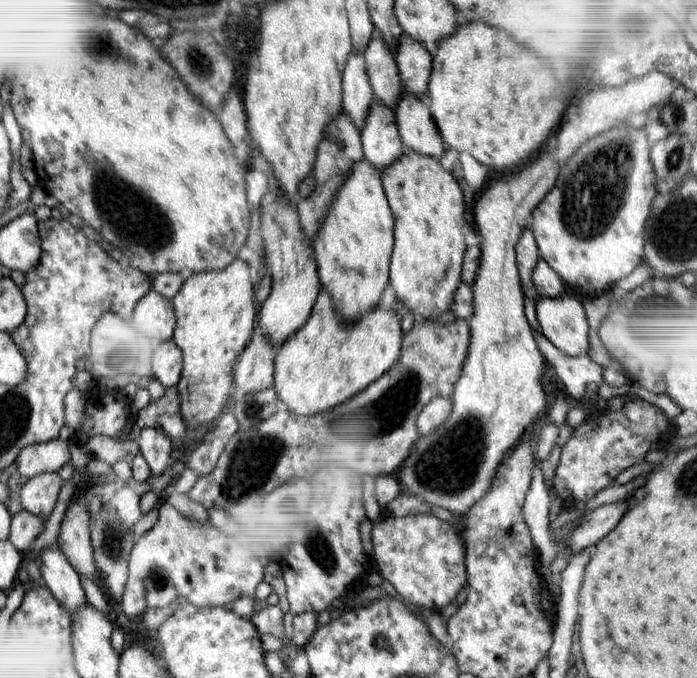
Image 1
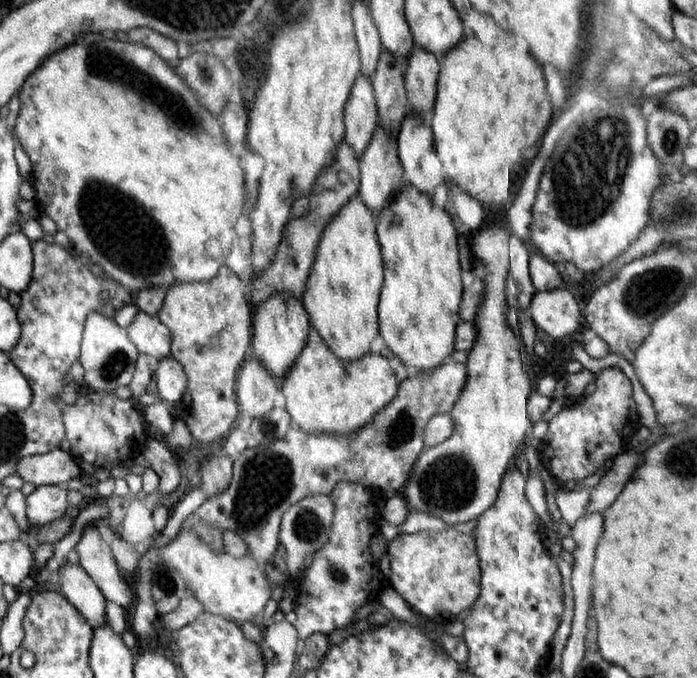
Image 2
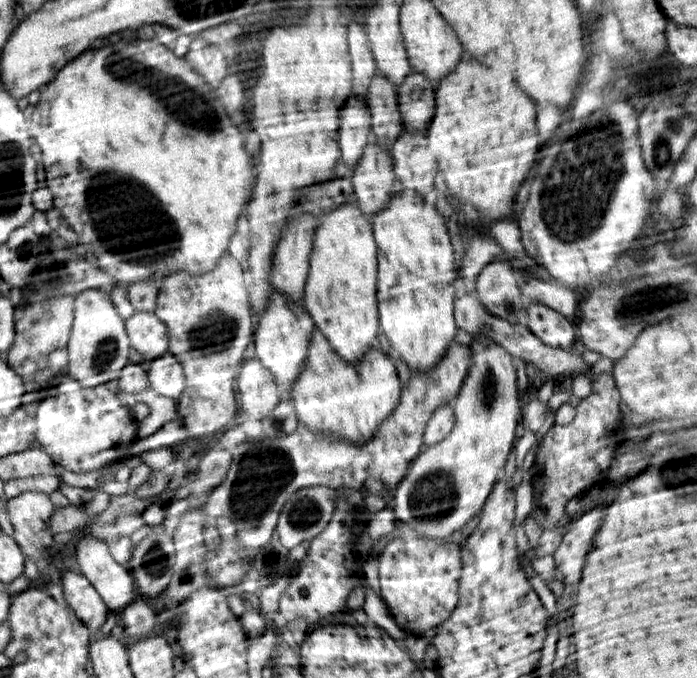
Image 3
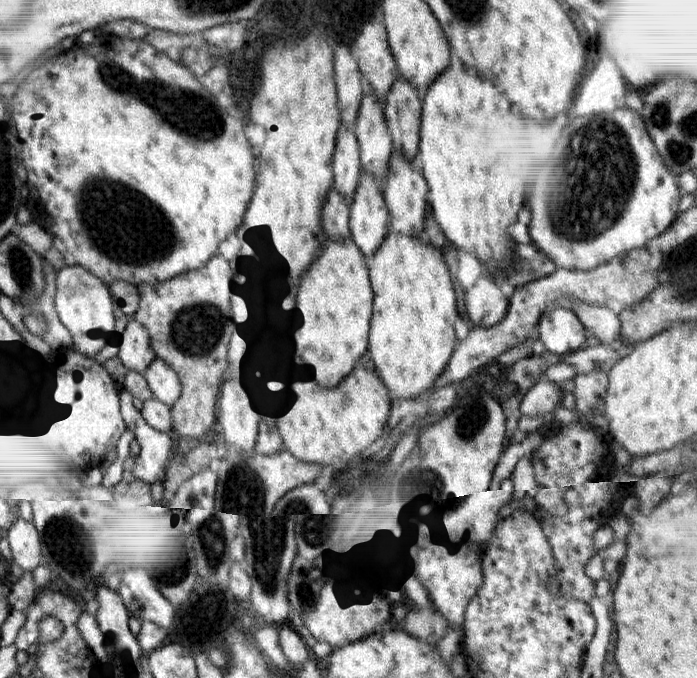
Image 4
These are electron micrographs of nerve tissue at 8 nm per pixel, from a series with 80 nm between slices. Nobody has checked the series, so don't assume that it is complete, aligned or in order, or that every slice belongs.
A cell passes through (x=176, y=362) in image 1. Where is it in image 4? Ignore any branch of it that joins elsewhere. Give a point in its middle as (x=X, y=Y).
(x=163, y=380)

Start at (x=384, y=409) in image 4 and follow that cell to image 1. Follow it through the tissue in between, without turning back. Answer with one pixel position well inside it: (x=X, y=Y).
(x=322, y=370)

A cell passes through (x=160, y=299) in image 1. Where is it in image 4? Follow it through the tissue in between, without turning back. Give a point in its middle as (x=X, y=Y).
(x=136, y=352)

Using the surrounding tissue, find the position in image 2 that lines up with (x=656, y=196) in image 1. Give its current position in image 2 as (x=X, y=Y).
(x=651, y=178)

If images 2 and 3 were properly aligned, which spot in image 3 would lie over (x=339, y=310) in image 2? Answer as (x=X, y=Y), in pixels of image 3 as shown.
(x=337, y=291)

